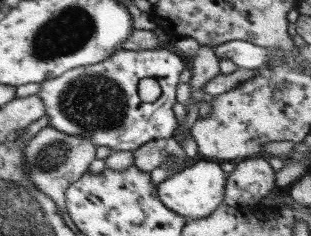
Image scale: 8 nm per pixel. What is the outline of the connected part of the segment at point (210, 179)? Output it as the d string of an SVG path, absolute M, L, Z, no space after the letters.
M200 160L193 166L168 176L158 184L158 199L178 216L188 220L207 217L224 202L228 174L216 161Z

